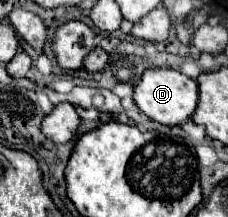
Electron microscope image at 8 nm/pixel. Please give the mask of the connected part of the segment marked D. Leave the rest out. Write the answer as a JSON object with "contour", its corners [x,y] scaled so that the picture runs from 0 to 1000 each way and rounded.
{"contour":[[[662,313],[636,323],[636,341],[618,350],[610,387],[592,396],[583,452],[618,516],[645,525],[662,553],[724,581],[794,581],[838,544],[838,525],[864,498],[864,378],[776,323]]]}

